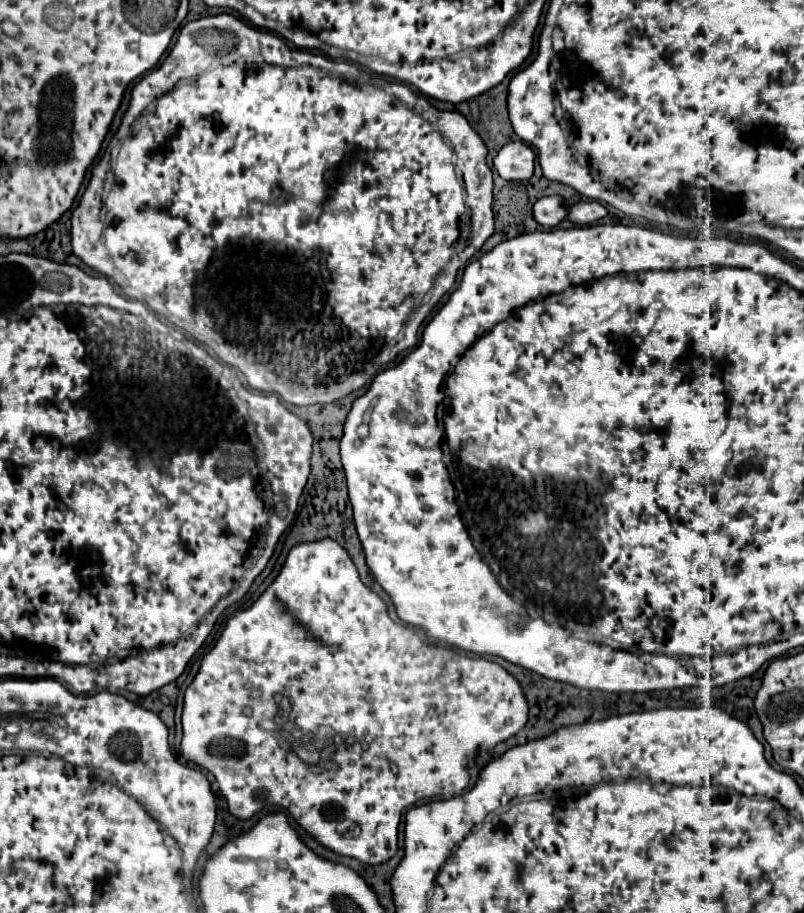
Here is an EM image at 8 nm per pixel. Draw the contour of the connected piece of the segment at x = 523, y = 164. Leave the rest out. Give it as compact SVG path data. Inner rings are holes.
M519 140L505 144L493 160L493 166L497 168L503 180L519 180L519 182L529 180L533 176L533 164L535 164L533 150Z

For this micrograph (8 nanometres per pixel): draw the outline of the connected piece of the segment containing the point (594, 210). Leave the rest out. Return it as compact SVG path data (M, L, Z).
M579 202L579 204L573 204L569 208L567 218L575 224L591 224L603 216L607 216L607 210L599 202Z

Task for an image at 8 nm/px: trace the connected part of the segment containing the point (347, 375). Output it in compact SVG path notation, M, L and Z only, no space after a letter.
M227 12L187 22L181 28L179 38L173 50L169 52L169 56L165 58L165 62L155 72L151 72L149 76L143 76L133 86L129 108L122 118L117 133L109 143L109 145L120 143L125 137L113 170L115 184L111 186L111 192L105 200L105 216L107 216L103 218L103 222L107 220L105 228L101 222L101 208L103 208L105 176L112 169L110 146L101 158L101 162L93 166L91 180L81 196L79 206L73 210L73 218L71 218L71 224L73 224L71 238L73 238L75 256L79 256L98 274L103 274L117 282L119 286L123 286L125 294L145 302L151 310L165 316L173 326L183 328L195 340L209 346L223 362L241 370L251 388L267 394L277 394L277 396L281 394L281 400L295 406L329 404L329 402L341 400L353 390L359 390L365 384L369 384L375 378L377 370L381 372L391 360L395 360L395 356L401 350L415 346L417 344L415 334L419 324L431 314L433 306L453 286L457 270L477 250L481 250L485 240L493 234L491 204L493 204L494 179L491 168L485 162L487 148L481 136L469 126L465 116L461 112L435 110L425 98L415 96L415 92L405 88L401 82L385 80L385 86L373 84L373 82L361 80L361 76L365 74L359 74L359 76L347 74L351 72L349 68L358 68L358 66L350 62L331 60L323 54L313 54L313 52L303 54L301 50L291 48L277 34L259 30L249 22Z

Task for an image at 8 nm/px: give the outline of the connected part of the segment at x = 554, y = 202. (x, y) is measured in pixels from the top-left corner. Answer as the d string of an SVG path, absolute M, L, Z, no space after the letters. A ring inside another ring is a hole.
M545 196L533 204L533 218L541 226L555 226L567 216L567 208L563 206L563 198Z

